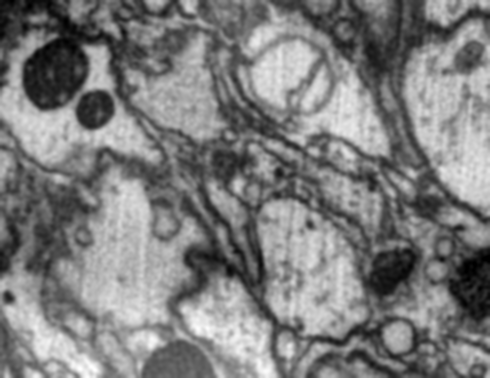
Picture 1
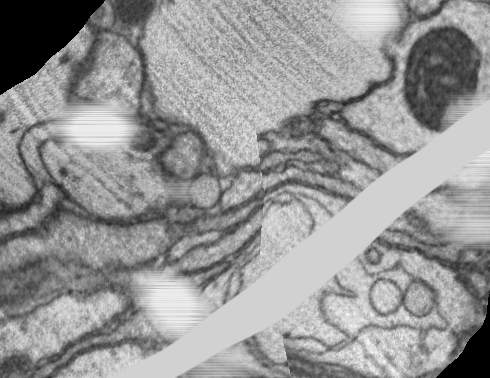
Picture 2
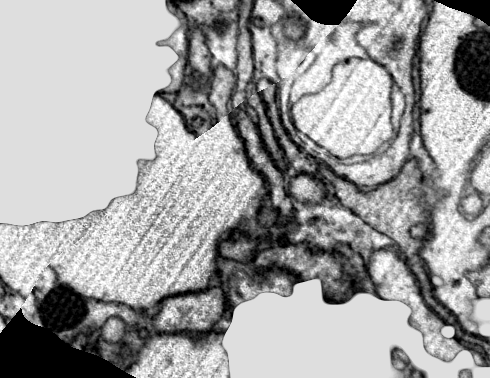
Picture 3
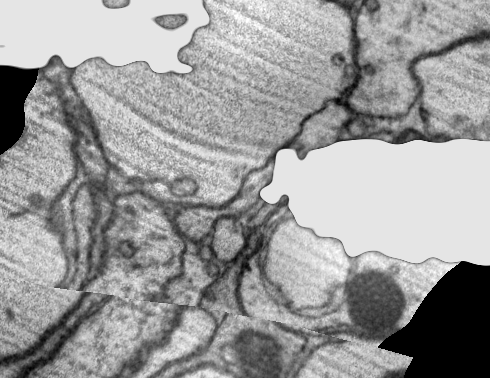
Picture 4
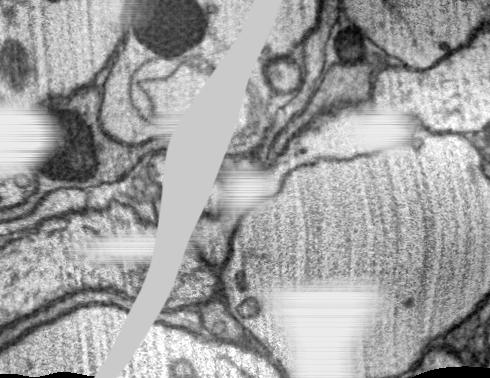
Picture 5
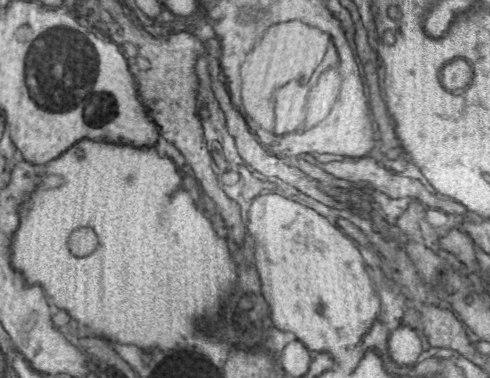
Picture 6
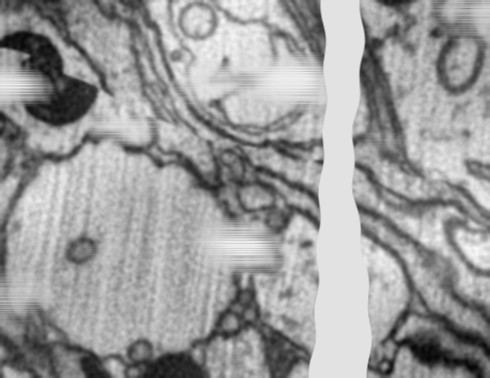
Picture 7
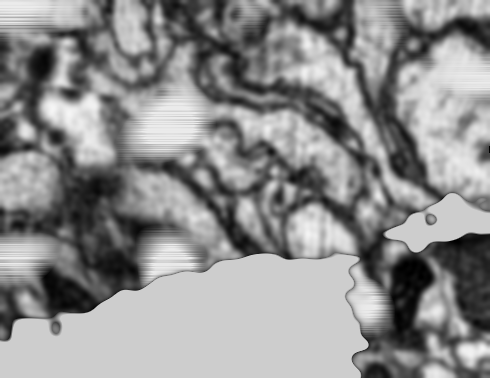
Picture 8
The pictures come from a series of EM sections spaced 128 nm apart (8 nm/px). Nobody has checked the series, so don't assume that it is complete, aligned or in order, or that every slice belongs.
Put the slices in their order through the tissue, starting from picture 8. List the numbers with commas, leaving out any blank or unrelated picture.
8, 1, 6, 7, 2, 3, 4, 5

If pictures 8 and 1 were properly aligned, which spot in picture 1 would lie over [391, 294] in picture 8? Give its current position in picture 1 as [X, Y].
[369, 288]

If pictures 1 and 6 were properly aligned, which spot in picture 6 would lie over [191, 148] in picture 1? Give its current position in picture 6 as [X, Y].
[192, 145]

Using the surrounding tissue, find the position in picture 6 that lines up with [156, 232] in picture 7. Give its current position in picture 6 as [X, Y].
[155, 229]

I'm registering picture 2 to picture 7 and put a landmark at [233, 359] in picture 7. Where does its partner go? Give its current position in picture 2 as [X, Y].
[116, 70]

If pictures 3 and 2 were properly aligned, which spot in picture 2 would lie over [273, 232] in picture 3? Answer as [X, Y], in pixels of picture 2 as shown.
[186, 191]

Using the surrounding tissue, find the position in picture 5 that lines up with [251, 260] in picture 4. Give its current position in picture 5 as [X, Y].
[153, 137]

